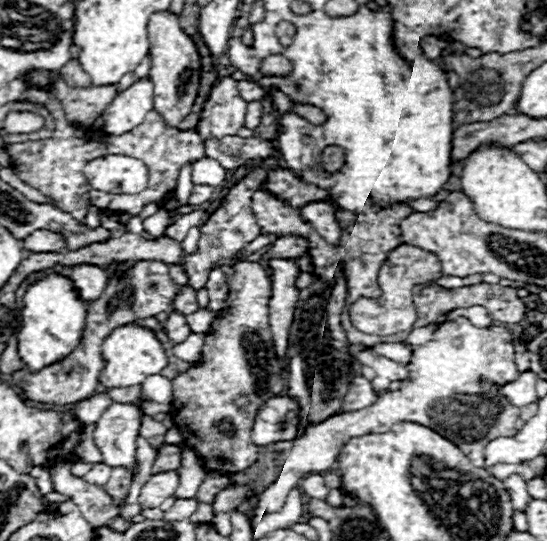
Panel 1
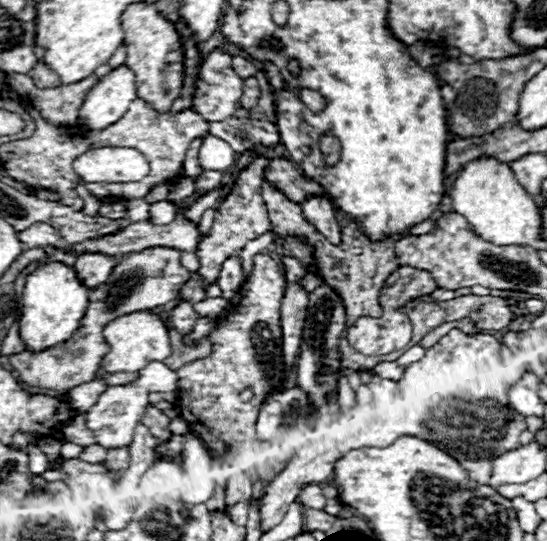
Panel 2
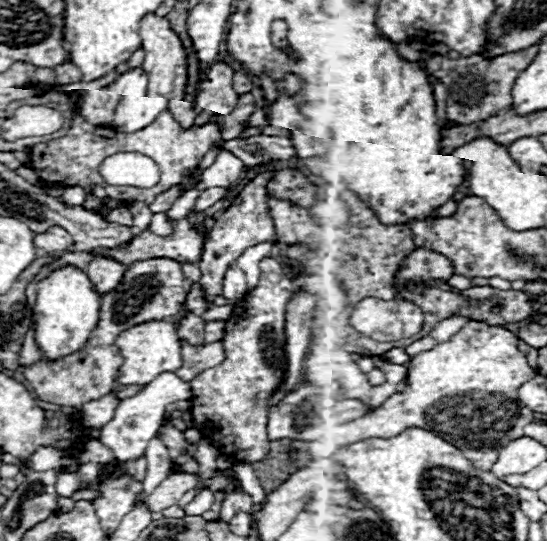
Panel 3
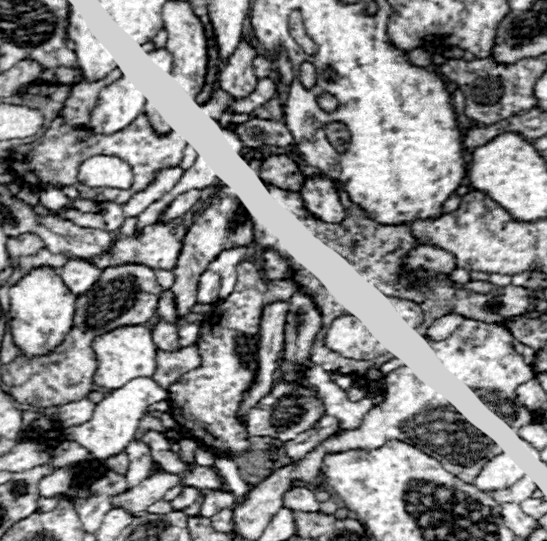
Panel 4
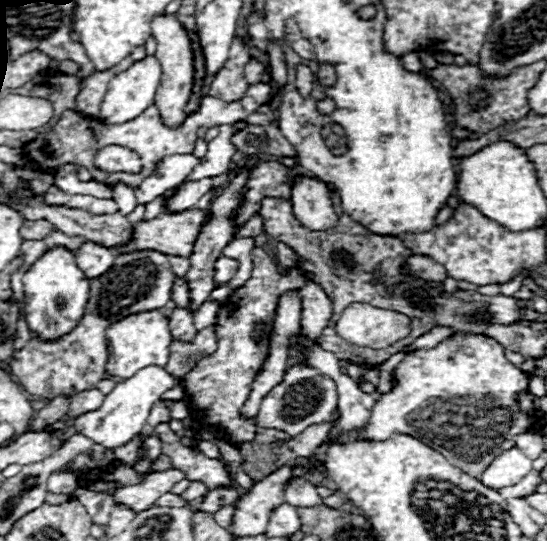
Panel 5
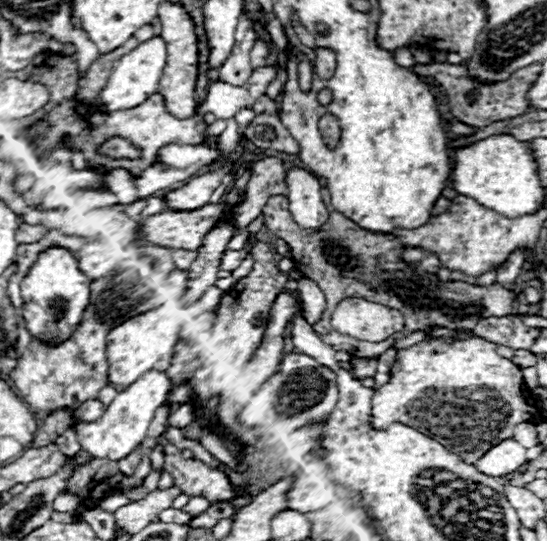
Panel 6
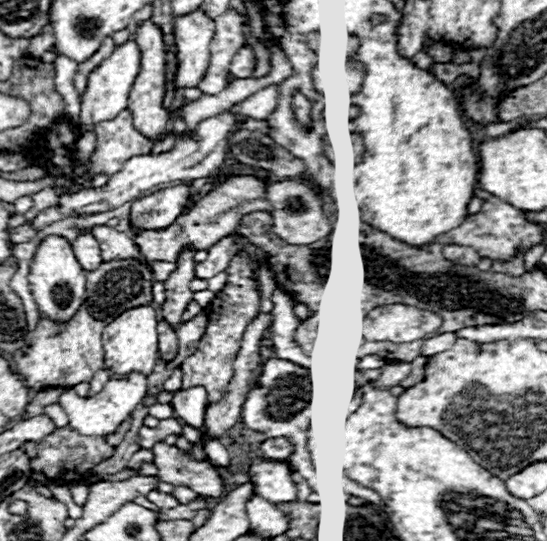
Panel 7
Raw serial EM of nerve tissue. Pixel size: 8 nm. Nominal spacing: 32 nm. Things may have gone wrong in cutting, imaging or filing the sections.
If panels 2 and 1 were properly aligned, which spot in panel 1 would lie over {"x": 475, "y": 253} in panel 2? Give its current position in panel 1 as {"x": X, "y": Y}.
{"x": 486, "y": 236}

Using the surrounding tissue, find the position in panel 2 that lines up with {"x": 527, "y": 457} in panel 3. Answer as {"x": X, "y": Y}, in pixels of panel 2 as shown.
{"x": 524, "y": 470}

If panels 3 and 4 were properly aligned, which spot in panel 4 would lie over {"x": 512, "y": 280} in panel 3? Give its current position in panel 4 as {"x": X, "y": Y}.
{"x": 512, "y": 276}

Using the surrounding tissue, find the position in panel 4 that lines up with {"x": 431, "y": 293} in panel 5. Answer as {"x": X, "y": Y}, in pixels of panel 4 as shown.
{"x": 442, "y": 282}

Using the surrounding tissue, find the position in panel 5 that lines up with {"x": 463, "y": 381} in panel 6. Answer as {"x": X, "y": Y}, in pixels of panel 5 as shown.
{"x": 469, "y": 389}

